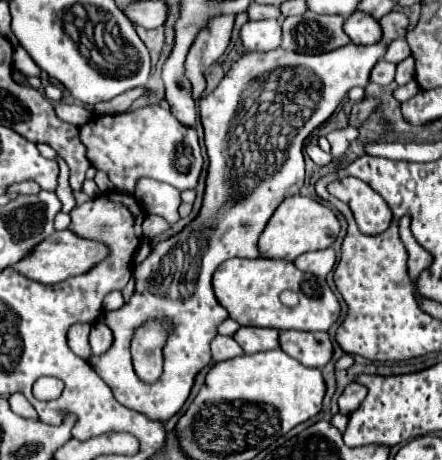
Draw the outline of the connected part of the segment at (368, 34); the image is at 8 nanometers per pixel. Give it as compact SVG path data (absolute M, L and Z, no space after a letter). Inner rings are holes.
M355 11L345 19L345 33L351 37L353 43L359 43L359 45L373 45L383 39L379 21L363 11Z

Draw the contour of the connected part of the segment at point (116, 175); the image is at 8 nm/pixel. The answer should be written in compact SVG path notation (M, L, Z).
M149 105L119 115L97 115L79 127L79 139L87 149L91 165L105 171L121 193L133 193L139 177L169 183L179 191L195 189L205 161L195 129L181 125L171 111L161 105Z

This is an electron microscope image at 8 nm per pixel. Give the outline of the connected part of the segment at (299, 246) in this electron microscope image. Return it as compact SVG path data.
M293 195L293 197L287 197L277 207L273 217L269 219L265 231L259 237L259 253L263 257L293 261L293 259L297 259L299 255L303 255L307 251L317 251L317 249L331 247L333 241L337 239L339 231L341 231L341 223L329 207L325 207L319 201L313 201L309 197Z

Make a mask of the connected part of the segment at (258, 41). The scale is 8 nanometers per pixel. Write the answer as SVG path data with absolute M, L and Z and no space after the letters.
M247 21L241 29L241 41L247 51L271 51L281 45L281 21Z

